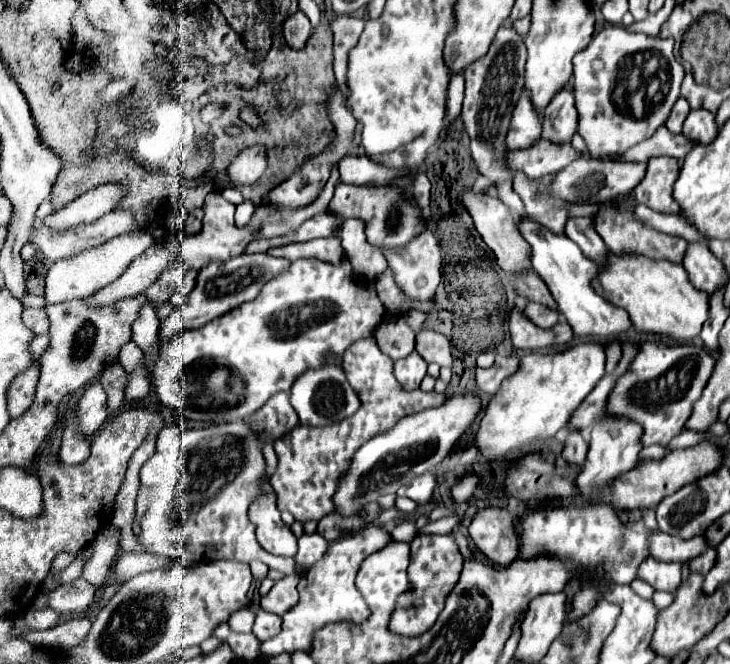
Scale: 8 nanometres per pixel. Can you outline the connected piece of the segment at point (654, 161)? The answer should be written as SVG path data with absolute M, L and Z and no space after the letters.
M658 156L650 158L646 164L646 174L640 184L634 188L634 198L638 204L646 204L648 208L664 214L676 214L676 202L672 200L672 184L680 172L680 164L676 158Z

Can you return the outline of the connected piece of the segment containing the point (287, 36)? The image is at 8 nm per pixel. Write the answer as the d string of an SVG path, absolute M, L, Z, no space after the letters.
M302 10L290 14L290 16L284 20L284 24L282 24L282 32L284 32L284 40L286 40L286 44L288 44L290 48L296 48L296 50L304 48L304 44L308 42L310 34L312 34L308 16L306 16Z

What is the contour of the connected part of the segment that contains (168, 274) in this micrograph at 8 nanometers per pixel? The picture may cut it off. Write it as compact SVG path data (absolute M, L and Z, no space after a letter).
M176 258L158 276L158 280L150 288L146 288L142 294L154 304L162 304L162 302L168 302L174 292L182 292L184 296L188 296L194 284L196 284L196 270L186 268L184 260Z

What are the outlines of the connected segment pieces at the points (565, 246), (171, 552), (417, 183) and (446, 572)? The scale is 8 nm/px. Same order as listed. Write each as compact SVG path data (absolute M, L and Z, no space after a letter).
M532 220L518 222L520 234L528 244L532 246L532 268L540 274L540 278L546 280L554 300L558 302L560 314L568 320L576 336L596 336L600 340L612 340L620 338L624 332L632 328L628 312L622 308L616 308L608 300L604 300L592 286L592 282L598 276L596 264L592 260L584 258L580 248L566 236L552 236L550 232L544 232L540 224L532 224Z
M242 420L182 432L168 458L166 474L172 476L168 484L180 486L166 490L162 496L154 496L142 516L138 544L146 552L166 558L184 558L188 562L222 558L238 562L260 560L286 576L296 572L294 558L274 556L258 544L254 536L256 528L252 528L248 520L248 506L256 494L260 494L266 462L262 442Z
M418 174L418 176L414 178L412 192L414 192L416 202L420 204L420 208L428 210L428 204L430 204L430 180L428 180L426 174Z
M424 534L416 536L410 544L410 566L408 566L408 584L414 594L422 592L422 602L398 602L392 612L390 628L402 636L420 636L436 622L436 616L444 608L444 600L448 592L456 586L456 576L460 576L464 556L456 544L454 534Z

